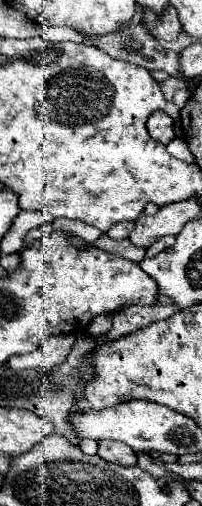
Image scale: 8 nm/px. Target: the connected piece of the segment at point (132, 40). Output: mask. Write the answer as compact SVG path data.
M125 25L125 33L109 33L105 37L91 37L93 45L109 53L111 57L117 57L121 61L135 63L139 67L145 67L149 71L163 69L171 77L181 79L179 69L179 53L161 49L157 39L149 37L149 31L143 29L143 25Z

